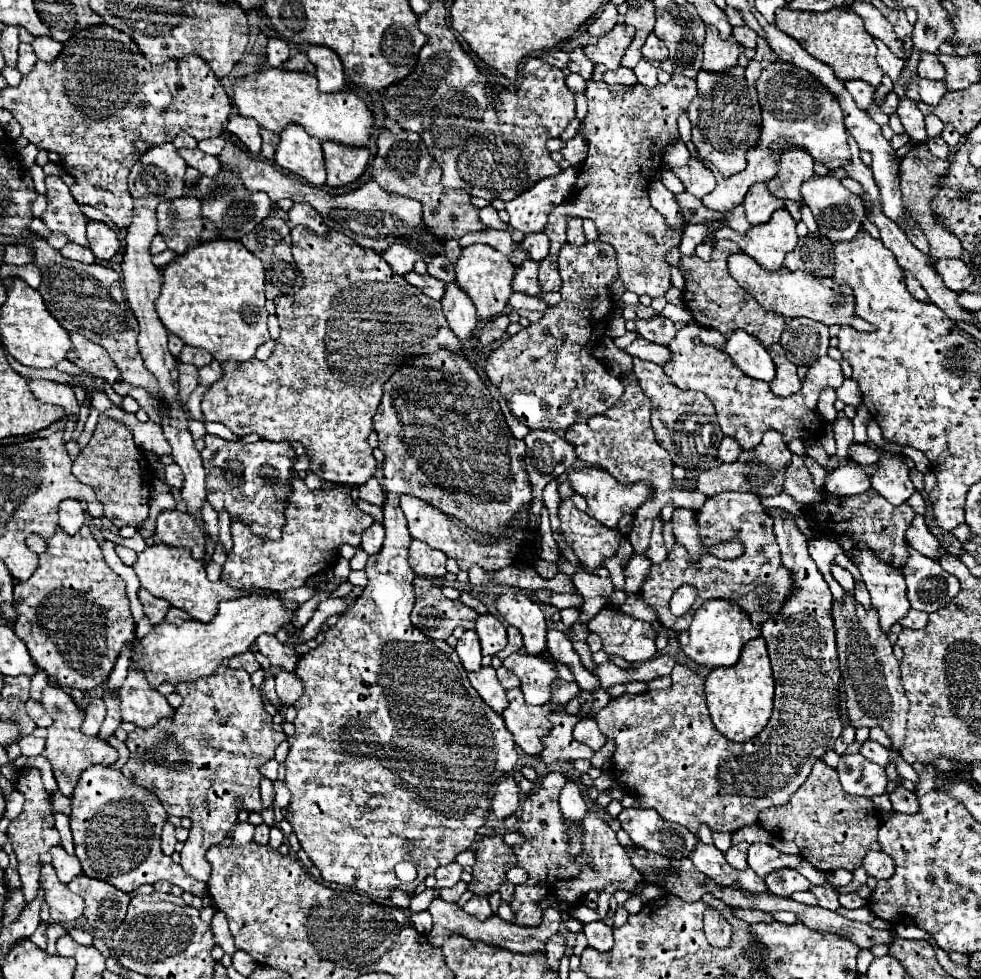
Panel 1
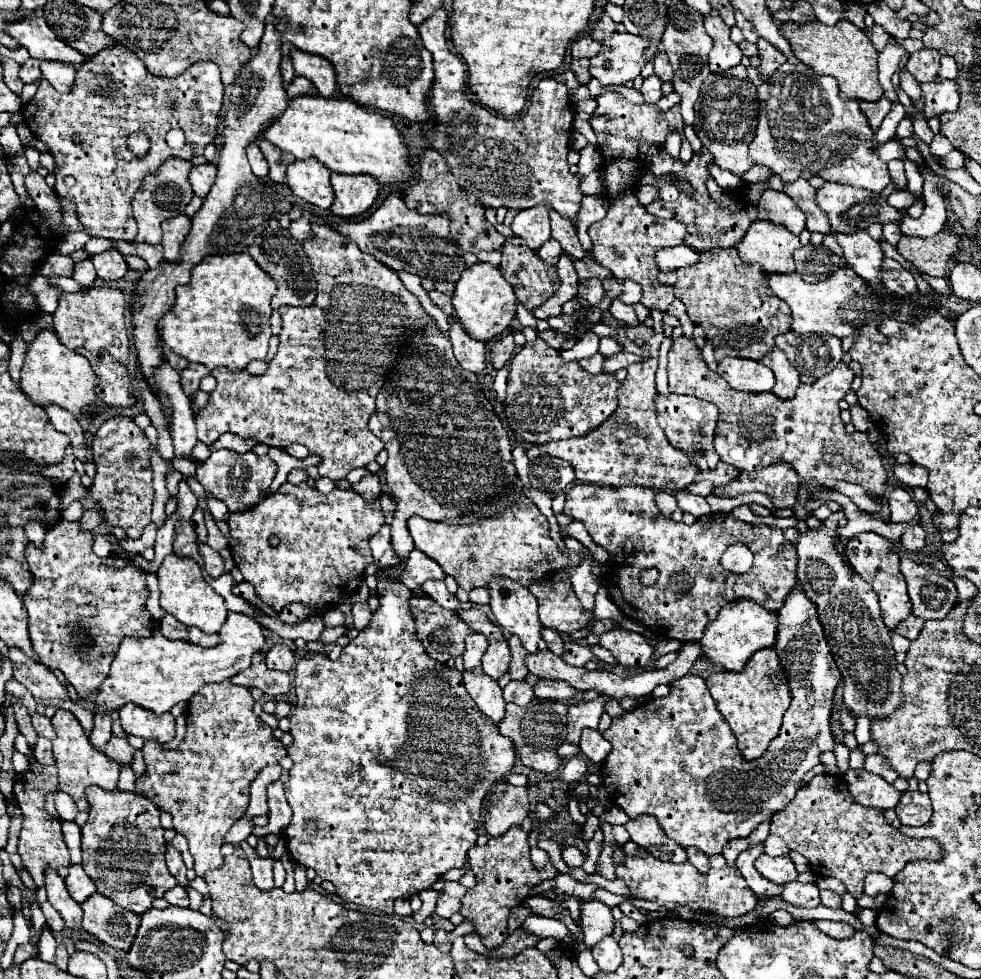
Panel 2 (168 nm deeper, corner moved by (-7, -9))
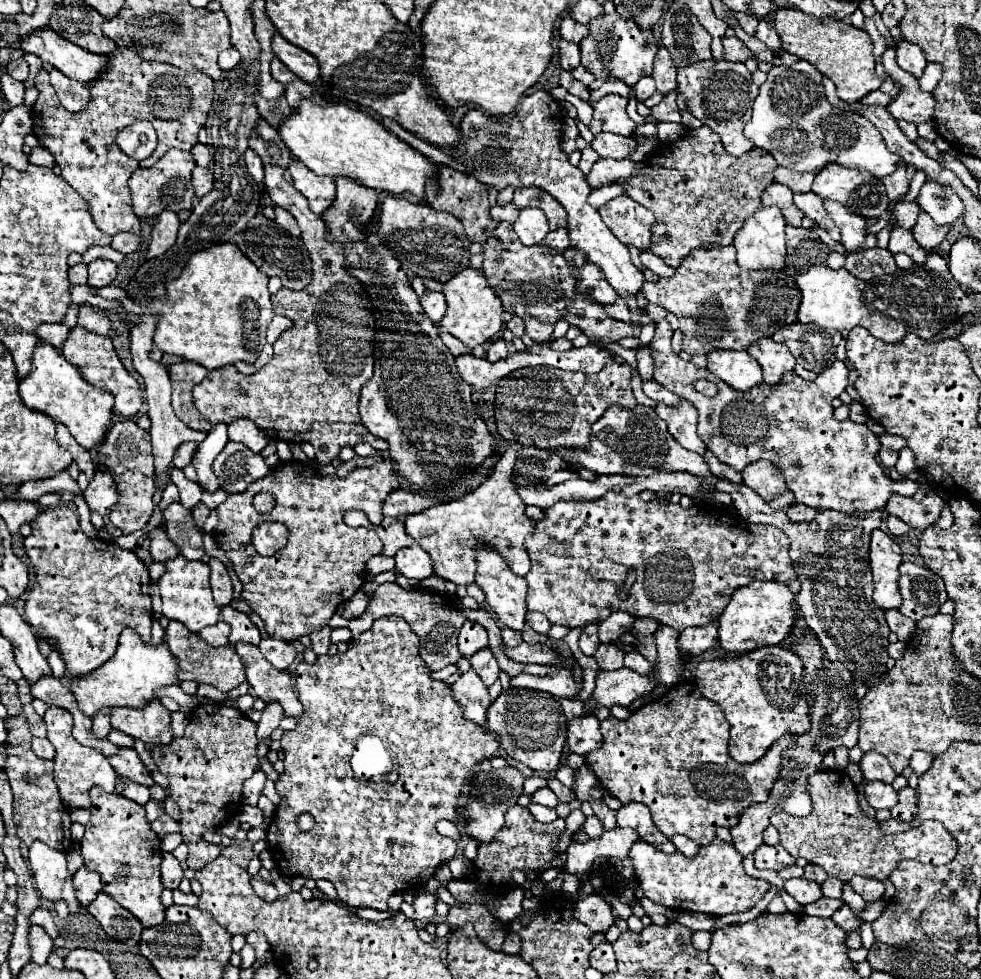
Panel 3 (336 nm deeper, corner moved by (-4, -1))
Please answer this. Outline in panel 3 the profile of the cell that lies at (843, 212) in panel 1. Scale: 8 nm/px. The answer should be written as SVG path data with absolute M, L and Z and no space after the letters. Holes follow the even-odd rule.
M830 164L820 174L816 174L812 192L822 196L824 200L840 202L842 206L850 208L854 214L860 214L864 218L878 218L888 210L888 196L880 178L874 178L872 174L862 174L862 170L848 170L838 164Z

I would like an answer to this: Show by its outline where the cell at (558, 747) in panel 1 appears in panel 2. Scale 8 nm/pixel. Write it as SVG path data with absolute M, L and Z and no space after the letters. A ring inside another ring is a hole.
M597 696L595 700L589 702L575 702L569 706L569 714L567 714L567 742L571 744L579 744L581 738L581 730L583 728L597 728L599 726L599 718L605 712L605 704L607 704L609 696Z

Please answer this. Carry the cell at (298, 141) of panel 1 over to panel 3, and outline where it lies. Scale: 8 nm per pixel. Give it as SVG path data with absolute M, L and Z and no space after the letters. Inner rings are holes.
M292 160L288 170L292 174L294 188L308 198L310 210L314 210L314 214L322 214L334 202L334 196L336 196L334 178L316 176L300 160Z

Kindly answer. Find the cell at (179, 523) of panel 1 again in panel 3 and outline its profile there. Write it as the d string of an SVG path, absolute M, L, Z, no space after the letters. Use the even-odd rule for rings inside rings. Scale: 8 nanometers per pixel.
M210 558L208 566L210 566L210 588L214 592L214 602L218 606L230 604L232 602L232 582L230 582L224 562L220 562L218 558Z

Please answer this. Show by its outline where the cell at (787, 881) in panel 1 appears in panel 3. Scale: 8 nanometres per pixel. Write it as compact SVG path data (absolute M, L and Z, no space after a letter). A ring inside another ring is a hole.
M806 878L786 880L786 882L784 882L784 890L786 890L796 902L800 902L802 906L804 906L804 904L810 904L810 902L816 902L818 898L822 898L820 884L816 884L816 882L812 882L812 880L806 880Z

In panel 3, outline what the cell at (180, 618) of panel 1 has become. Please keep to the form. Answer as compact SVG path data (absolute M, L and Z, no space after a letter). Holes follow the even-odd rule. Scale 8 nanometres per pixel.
M218 622L214 626L206 626L198 632L202 640L206 640L210 646L226 646L226 638L230 634L230 626L226 622Z

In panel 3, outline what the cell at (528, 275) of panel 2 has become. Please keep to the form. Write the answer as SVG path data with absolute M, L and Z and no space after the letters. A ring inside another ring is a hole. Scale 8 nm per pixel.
M500 222L496 230L490 232L490 238L484 246L482 270L488 282L494 286L494 292L500 296L504 310L524 320L530 316L536 316L544 322L556 322L560 318L566 318L572 326L578 326L582 334L590 338L592 344L598 346L604 346L598 340L618 342L622 338L631 336L635 329L636 325L633 323L610 318L604 312L602 304L594 302L594 298L586 294L576 294L576 290L570 290L570 298L566 298L566 286L576 286L576 278L572 276L564 256L546 250L544 244L524 246L508 222Z

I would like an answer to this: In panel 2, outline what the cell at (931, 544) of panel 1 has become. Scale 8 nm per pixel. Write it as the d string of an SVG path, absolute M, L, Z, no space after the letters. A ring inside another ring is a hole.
M913 524L909 526L903 536L901 536L901 546L905 546L905 550L909 554L919 554L925 548L925 532L921 524Z

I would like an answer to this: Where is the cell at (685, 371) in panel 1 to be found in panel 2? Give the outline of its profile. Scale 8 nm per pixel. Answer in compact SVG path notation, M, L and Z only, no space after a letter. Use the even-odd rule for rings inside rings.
M679 336L673 340L673 346L667 354L669 358L669 392L673 394L689 394L697 396L701 400L709 400L719 408L719 420L717 420L717 430L715 430L715 440L713 446L719 454L719 458L737 470L761 470L765 466L777 464L777 462L787 462L793 466L797 476L801 478L801 484L807 486L821 486L821 490L837 490L837 482L853 482L861 484L863 490L869 496L883 498L885 494L885 482L887 482L887 470L883 466L883 458L875 450L875 446L869 442L865 432L855 432L847 434L843 428L843 422L839 418L839 402L845 398L845 394L851 390L851 382L855 378L853 370L845 362L837 364L835 370L831 370L827 376L819 378L815 384L799 384L797 394L791 400L781 400L773 392L761 392L761 394L749 394L749 392L739 392L733 390L719 374L711 372L703 358L701 352L695 348L695 342L691 338Z

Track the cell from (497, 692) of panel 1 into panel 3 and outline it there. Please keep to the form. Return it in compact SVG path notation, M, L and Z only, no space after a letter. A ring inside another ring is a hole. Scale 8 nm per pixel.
M468 670L452 684L452 690L454 690L454 698L466 712L466 718L484 726L486 712L488 712L492 700L490 700L488 688L482 684L480 676L474 670Z

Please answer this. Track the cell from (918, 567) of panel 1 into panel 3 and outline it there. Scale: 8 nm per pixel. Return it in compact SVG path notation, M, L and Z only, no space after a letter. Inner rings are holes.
M914 562L900 564L898 586L904 598L900 612L908 614L908 618L912 618L914 622L918 622L924 616L936 614L948 598L944 580L930 568L918 566Z

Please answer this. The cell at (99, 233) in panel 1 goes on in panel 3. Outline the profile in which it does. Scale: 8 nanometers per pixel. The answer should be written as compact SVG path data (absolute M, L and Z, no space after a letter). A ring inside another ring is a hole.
M94 260L88 264L88 272L90 272L88 284L100 288L112 284L112 280L118 274L118 266L112 260Z

